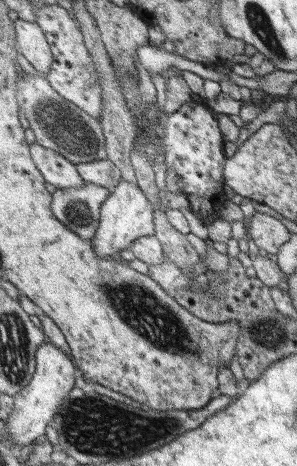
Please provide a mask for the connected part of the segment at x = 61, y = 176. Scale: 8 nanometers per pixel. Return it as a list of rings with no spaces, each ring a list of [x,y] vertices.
[[[33,143],[32,157],[46,183],[55,189],[80,188],[85,183],[76,169],[76,163],[51,149]]]

